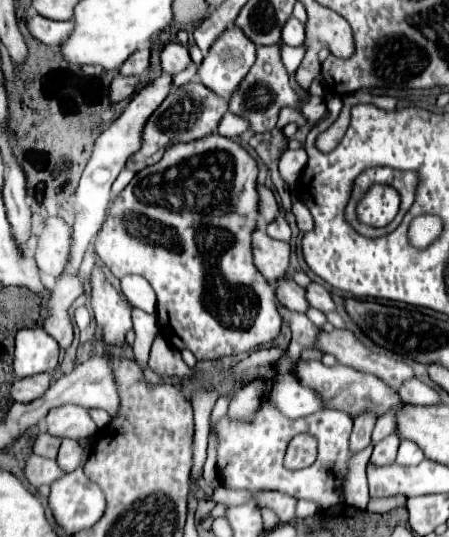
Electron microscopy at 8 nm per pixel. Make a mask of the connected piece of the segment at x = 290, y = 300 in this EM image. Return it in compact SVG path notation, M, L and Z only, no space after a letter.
M279 279L277 283L271 283L271 285L273 285L277 301L281 305L285 305L287 309L297 311L297 313L305 313L307 311L309 303L305 299L305 289L299 287L293 279Z

